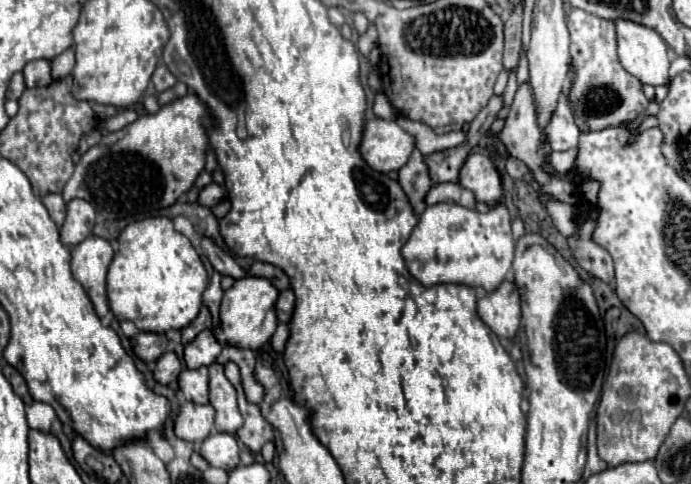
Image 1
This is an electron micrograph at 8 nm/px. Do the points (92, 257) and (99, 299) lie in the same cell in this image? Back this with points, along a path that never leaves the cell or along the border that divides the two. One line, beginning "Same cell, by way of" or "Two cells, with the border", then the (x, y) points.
Same cell, by way of (91, 280)

